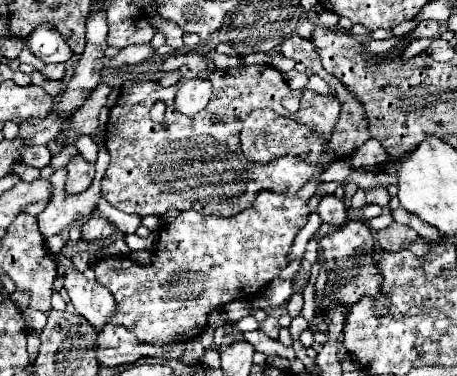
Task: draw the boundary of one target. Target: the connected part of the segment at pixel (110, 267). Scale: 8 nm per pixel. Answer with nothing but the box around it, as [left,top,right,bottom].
[96,160,351,345]

